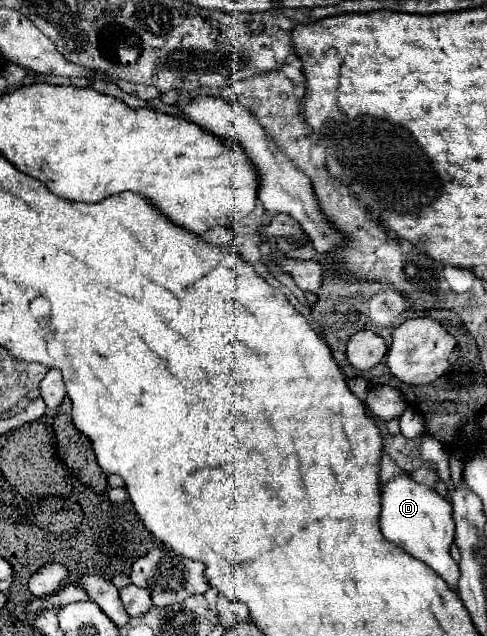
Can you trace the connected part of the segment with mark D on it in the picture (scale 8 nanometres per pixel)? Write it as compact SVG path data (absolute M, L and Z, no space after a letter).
M408 472L394 476L390 482L380 488L382 512L380 512L380 530L384 538L396 546L400 546L410 556L428 564L450 588L458 584L458 564L450 556L450 546L454 540L454 520L452 506L440 496L436 490L426 484L418 484L412 480Z

